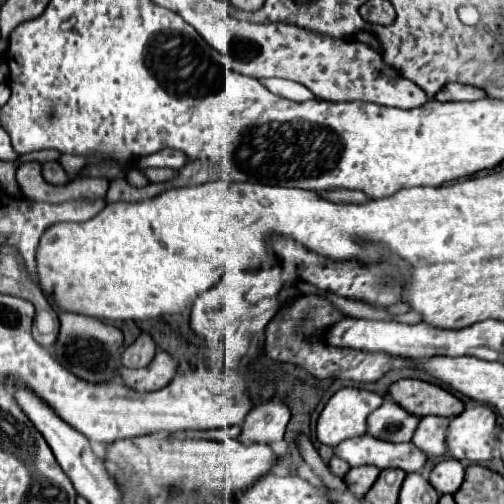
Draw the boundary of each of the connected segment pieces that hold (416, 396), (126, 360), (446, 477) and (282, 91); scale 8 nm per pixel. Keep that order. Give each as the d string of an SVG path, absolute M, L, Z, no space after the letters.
M402 379L398 383L392 383L388 393L394 403L398 403L400 407L404 407L404 411L416 417L456 417L464 411L464 405L458 397L450 395L438 385L424 383L418 379Z
M142 333L130 347L124 349L122 365L124 367L132 367L132 369L146 367L154 359L154 353L156 353L154 341L146 333Z
M444 459L430 471L430 483L440 495L454 495L464 479L464 467L456 459Z
M260 79L260 83L270 87L272 93L276 93L280 97L286 97L286 99L292 99L292 101L306 101L306 99L314 97L304 85L294 83L294 81L286 81L286 79Z

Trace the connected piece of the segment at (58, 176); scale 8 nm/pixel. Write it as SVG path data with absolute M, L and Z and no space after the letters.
M58 161L44 163L42 169L44 169L44 171L42 171L42 173L44 173L44 179L46 179L48 183L52 183L52 185L64 185L64 183L70 181L68 173L62 169L62 165L60 165Z

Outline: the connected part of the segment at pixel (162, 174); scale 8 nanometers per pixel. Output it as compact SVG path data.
M148 169L148 171L144 171L145 176L150 179L150 181L168 181L168 179L172 179L172 175L174 175L176 171L170 171L170 169Z

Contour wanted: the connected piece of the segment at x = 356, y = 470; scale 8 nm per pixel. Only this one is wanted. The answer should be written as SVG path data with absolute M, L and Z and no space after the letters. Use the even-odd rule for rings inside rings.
M364 465L364 467L352 467L344 481L348 485L348 491L354 493L358 499L364 497L364 493L374 485L376 477L378 477L380 469L378 467L372 467L372 465Z

